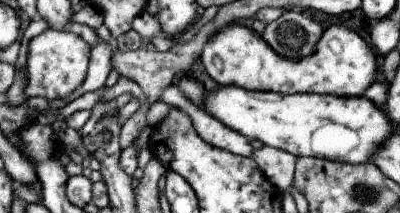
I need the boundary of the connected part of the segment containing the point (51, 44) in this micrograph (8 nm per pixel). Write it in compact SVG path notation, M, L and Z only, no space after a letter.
M49 27L41 35L31 39L27 57L26 73L28 74L25 96L43 97L49 102L67 98L83 85L90 61L91 47L79 35L72 32L55 31Z

